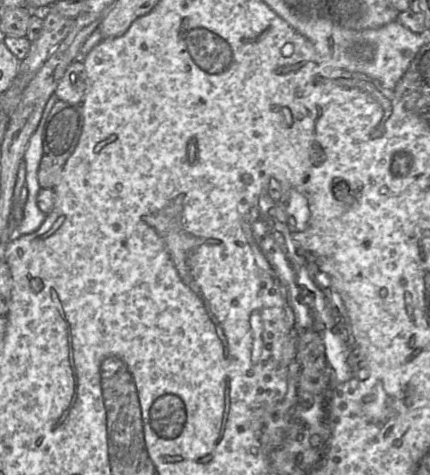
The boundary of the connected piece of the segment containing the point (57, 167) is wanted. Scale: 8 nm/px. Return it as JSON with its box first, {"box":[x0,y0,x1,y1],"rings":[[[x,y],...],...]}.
{"box":[38,100,83,189],"rings":[[[57,100],[46,119],[43,133],[43,155],[38,168],[41,188],[53,189],[60,181],[62,169],[73,153],[83,127],[81,104]]]}

